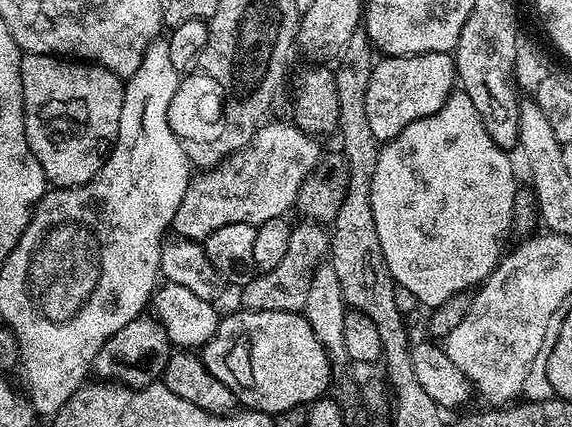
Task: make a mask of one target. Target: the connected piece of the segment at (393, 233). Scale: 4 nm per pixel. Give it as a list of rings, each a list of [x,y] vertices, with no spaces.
[[[460,90],[451,92],[444,104],[434,114],[428,114],[428,118],[420,118],[416,122],[404,126],[404,130],[400,130],[400,134],[396,134],[396,138],[385,141],[379,147],[375,173],[372,174],[371,180],[371,208],[376,233],[379,235],[380,249],[383,251],[384,262],[387,264],[387,270],[395,285],[404,287],[413,293],[423,309],[436,308],[442,302],[447,302],[448,298],[452,298],[453,295],[460,295],[481,285],[492,274],[498,261],[507,251],[506,239],[509,238],[510,232],[512,233],[514,221],[514,199],[520,191],[520,185],[514,181],[514,164],[510,161],[510,156],[511,153],[507,149],[496,146],[496,142],[492,142],[488,130],[484,130],[484,122],[480,122],[480,114],[476,114],[476,106],[472,106],[472,98],[468,98],[468,94],[464,94]]]

